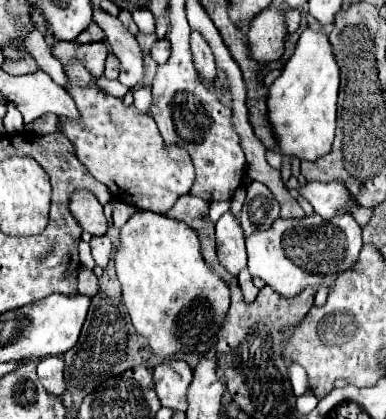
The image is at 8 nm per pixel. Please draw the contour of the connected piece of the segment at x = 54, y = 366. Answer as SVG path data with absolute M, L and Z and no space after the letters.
M43 357L37 363L37 377L43 383L43 387L53 393L61 395L65 389L63 381L63 359L61 357Z

